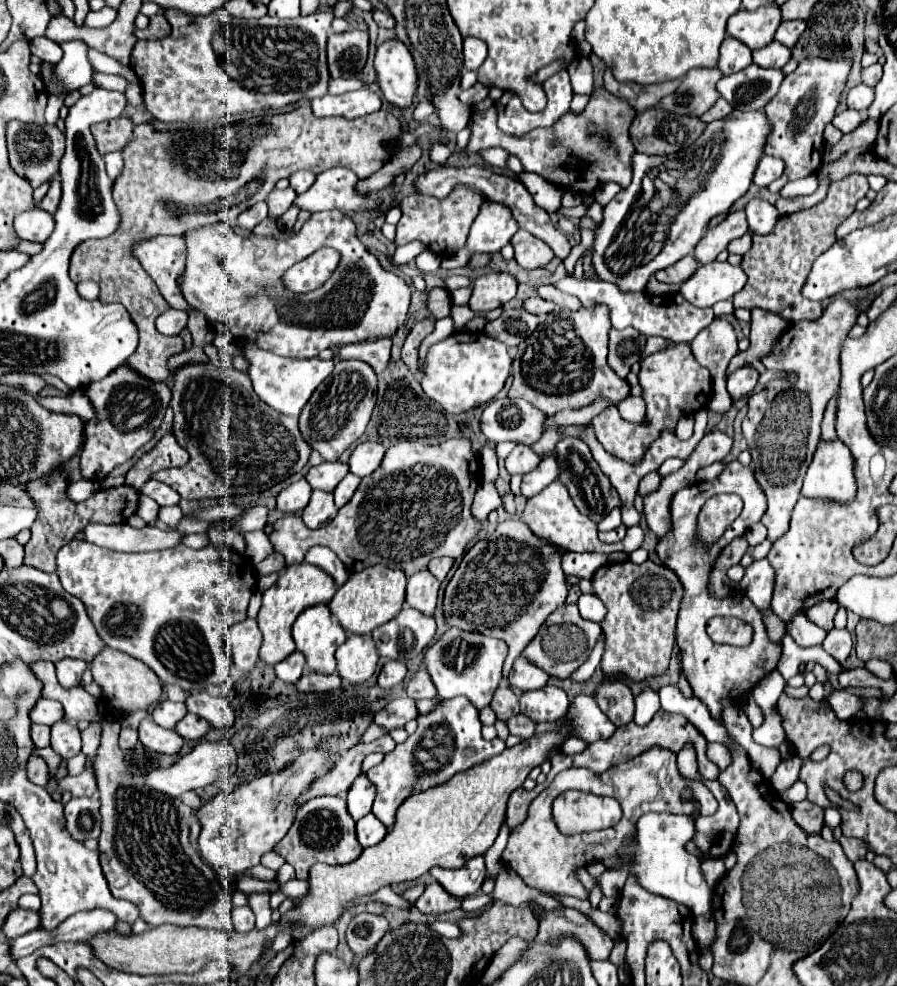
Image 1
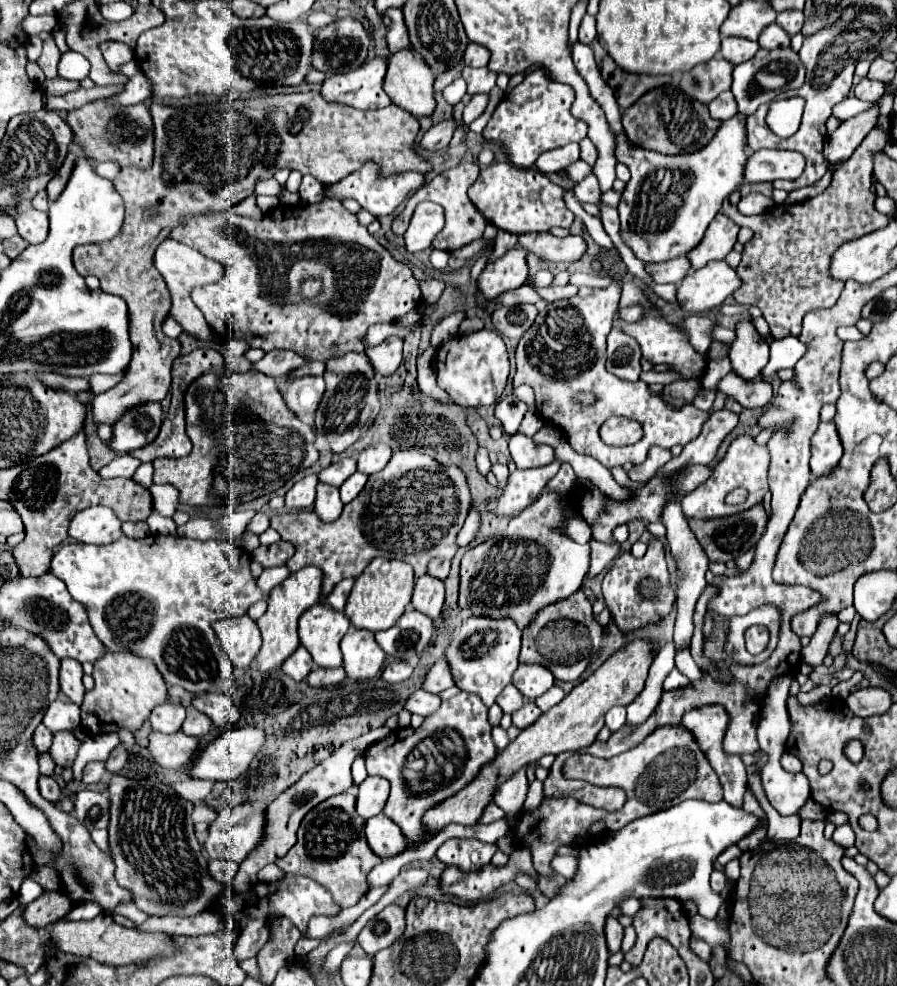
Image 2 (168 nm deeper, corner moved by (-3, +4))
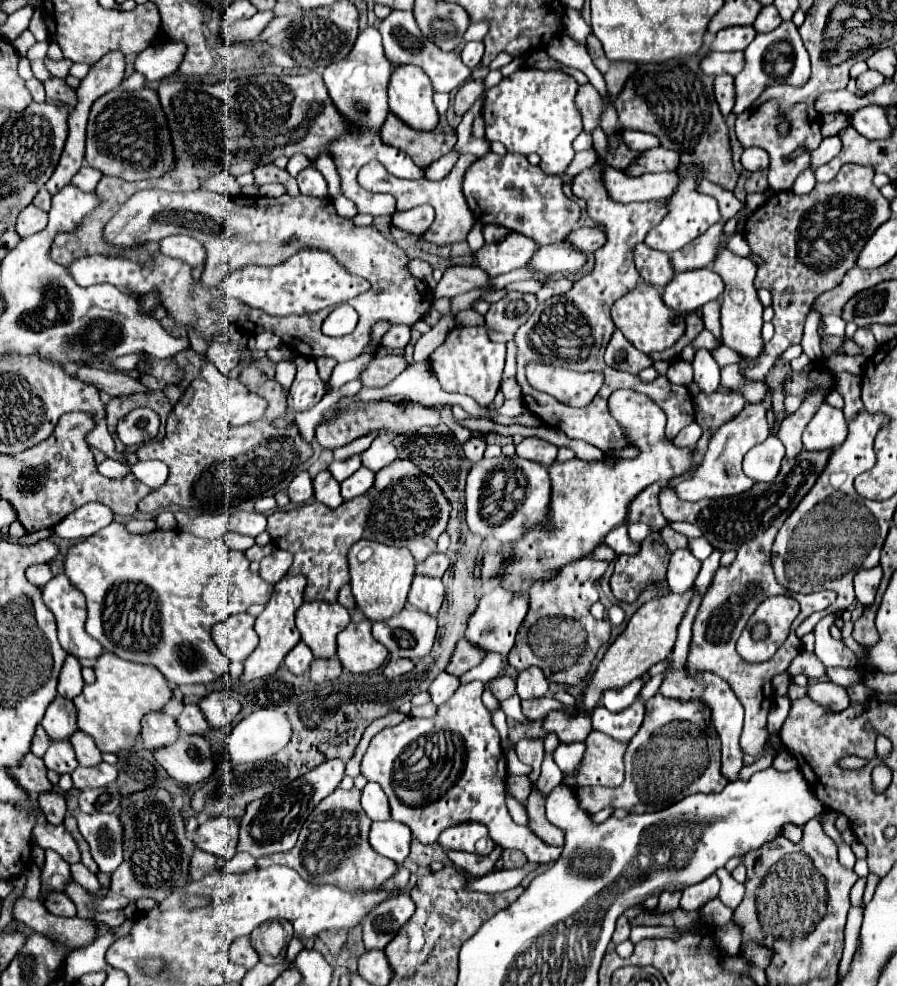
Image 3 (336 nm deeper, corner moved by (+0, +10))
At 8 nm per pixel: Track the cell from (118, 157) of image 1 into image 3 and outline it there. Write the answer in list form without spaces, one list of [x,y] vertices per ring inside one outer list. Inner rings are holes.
[[[83,166],[79,172],[77,172],[77,176],[71,180],[75,186],[79,186],[79,188],[83,188],[83,190],[91,190],[91,188],[95,188],[97,186],[97,182],[99,182],[99,178],[101,178],[103,174],[97,170],[97,168],[91,168],[91,166]]]

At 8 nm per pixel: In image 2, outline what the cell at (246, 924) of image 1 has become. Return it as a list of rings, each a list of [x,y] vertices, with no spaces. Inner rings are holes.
[[[248,922],[248,926],[242,930],[238,944],[234,948],[234,958],[236,962],[242,962],[246,958],[254,958],[258,950],[266,944],[270,932],[264,922]]]

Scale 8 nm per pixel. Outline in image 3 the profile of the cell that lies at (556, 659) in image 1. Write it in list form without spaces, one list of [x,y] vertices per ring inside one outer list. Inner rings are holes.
[[[587,556],[561,568],[553,580],[535,582],[529,588],[529,612],[519,628],[517,642],[509,652],[509,664],[513,668],[523,670],[539,666],[547,680],[557,684],[577,684],[587,676],[597,650],[611,634],[611,626],[605,620],[595,620],[589,612],[589,606],[599,600],[593,582],[605,574],[607,566],[609,562]]]

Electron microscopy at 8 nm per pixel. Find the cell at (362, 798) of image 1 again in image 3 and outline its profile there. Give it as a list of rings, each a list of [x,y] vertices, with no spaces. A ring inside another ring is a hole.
[[[375,782],[365,784],[363,794],[361,794],[361,806],[371,820],[389,820],[391,818],[387,796],[385,796],[383,788],[379,788],[379,784],[375,784]]]

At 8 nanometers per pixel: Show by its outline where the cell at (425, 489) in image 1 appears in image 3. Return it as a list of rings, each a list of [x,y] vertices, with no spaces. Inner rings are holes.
[[[397,458],[387,468],[379,470],[375,474],[375,484],[357,498],[351,498],[343,502],[337,510],[331,510],[323,506],[321,502],[311,502],[305,506],[297,506],[293,510],[275,510],[269,516],[267,532],[271,534],[271,540],[277,548],[285,548],[293,554],[293,564],[289,568],[289,574],[305,574],[307,576],[307,588],[305,588],[305,600],[315,602],[335,602],[337,592],[343,584],[349,584],[349,564],[347,564],[347,552],[357,540],[375,540],[387,546],[395,548],[407,548],[417,562],[423,562],[427,556],[437,552],[437,538],[445,532],[447,522],[451,518],[451,502],[445,498],[441,486],[419,466],[415,466],[411,460]]]

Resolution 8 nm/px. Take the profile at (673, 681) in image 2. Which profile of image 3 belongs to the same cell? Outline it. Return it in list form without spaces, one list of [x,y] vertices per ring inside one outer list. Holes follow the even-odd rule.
[[[659,674],[659,676],[653,676],[649,682],[647,682],[647,686],[643,688],[643,700],[649,700],[651,696],[655,696],[657,692],[659,692],[659,684],[663,682],[663,674]]]

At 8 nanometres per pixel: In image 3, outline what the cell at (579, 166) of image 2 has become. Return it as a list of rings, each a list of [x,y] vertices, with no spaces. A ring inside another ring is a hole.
[[[519,68],[487,92],[483,104],[485,138],[489,142],[499,140],[507,148],[507,152],[523,156],[537,152],[541,156],[543,172],[557,176],[565,174],[575,156],[571,144],[583,130],[581,116],[573,102],[577,88],[579,84],[575,82],[575,78],[567,74]]]

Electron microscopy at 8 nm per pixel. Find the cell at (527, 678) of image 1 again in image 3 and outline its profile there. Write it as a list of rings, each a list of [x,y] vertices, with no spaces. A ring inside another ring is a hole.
[[[525,668],[517,672],[517,694],[525,698],[545,696],[549,690],[549,680],[543,676],[541,668]]]

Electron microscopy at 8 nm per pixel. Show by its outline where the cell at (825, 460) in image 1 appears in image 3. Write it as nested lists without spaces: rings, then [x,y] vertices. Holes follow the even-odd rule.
[[[823,402],[803,432],[803,446],[805,450],[831,450],[839,446],[845,436],[847,420],[843,412]]]

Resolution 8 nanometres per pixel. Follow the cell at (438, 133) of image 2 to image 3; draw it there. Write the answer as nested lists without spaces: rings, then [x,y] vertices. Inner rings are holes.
[[[469,80],[467,84],[463,84],[455,94],[453,112],[457,116],[463,116],[473,106],[473,102],[481,96],[481,92],[483,92],[483,80]]]

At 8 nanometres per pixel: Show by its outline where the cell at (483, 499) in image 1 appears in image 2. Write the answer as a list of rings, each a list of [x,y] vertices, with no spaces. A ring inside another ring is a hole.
[[[472,510],[472,512],[468,514],[468,518],[466,518],[466,522],[464,522],[462,530],[458,532],[456,546],[458,546],[458,548],[464,548],[464,546],[468,546],[468,542],[474,538],[474,534],[478,532],[478,528],[480,528],[480,516],[476,514],[476,510]]]

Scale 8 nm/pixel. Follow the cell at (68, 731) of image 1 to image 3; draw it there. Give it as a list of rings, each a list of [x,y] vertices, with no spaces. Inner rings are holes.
[[[55,740],[55,742],[51,742],[51,746],[45,752],[43,760],[45,760],[45,766],[49,770],[55,770],[59,774],[65,774],[65,772],[71,774],[77,768],[75,750],[71,748],[69,740]]]

